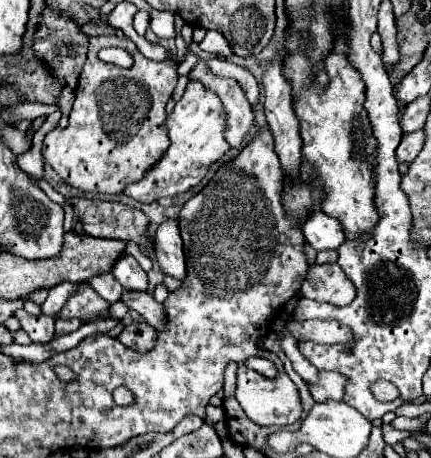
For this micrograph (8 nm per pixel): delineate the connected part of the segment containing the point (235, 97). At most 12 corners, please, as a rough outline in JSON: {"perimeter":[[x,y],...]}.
{"perimeter":[[204,61],[190,79],[218,93],[228,113],[226,139],[242,149],[254,127],[252,107],[236,79],[214,77]]}

